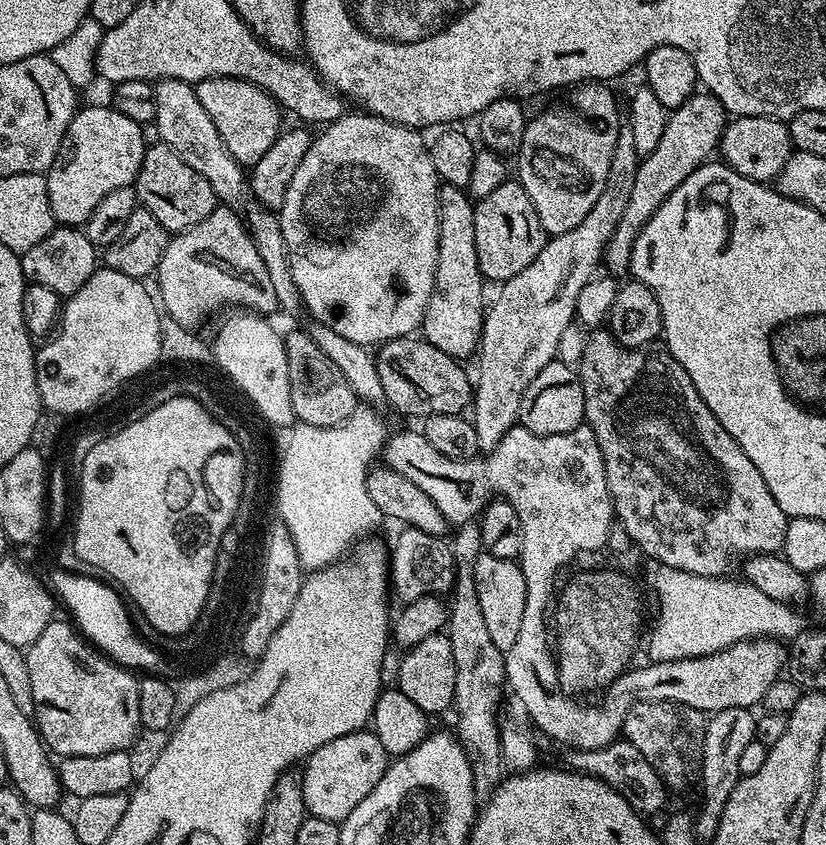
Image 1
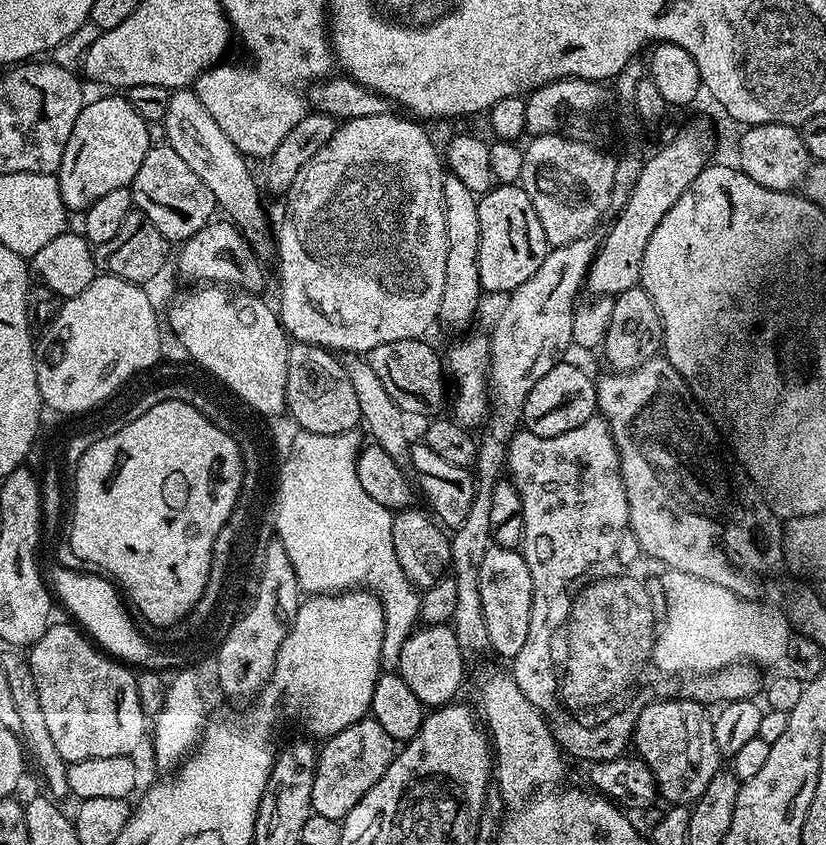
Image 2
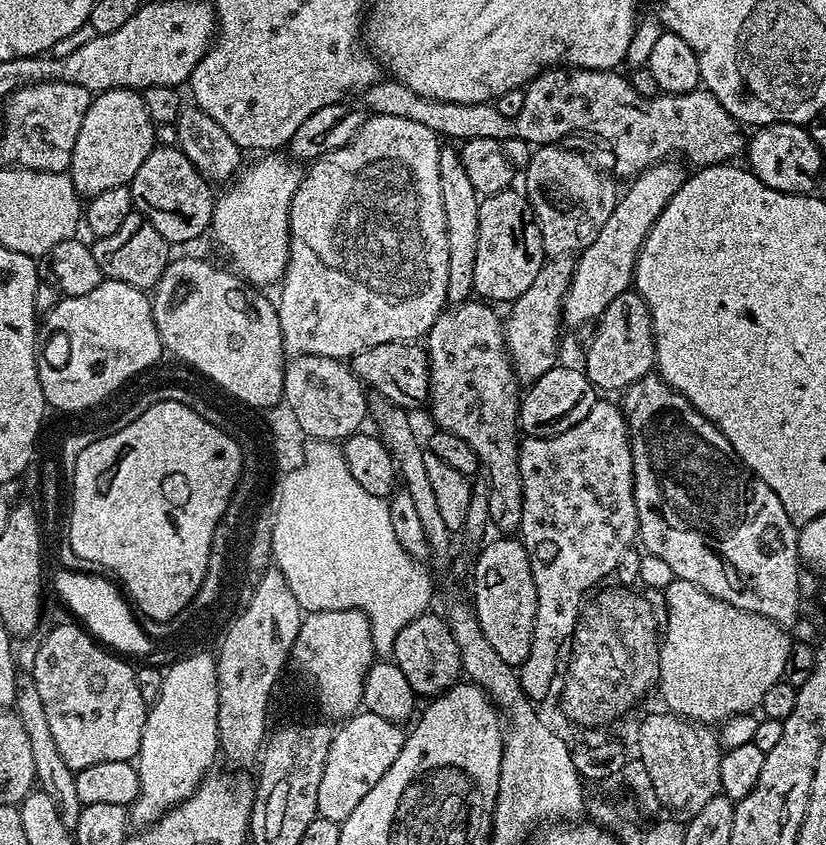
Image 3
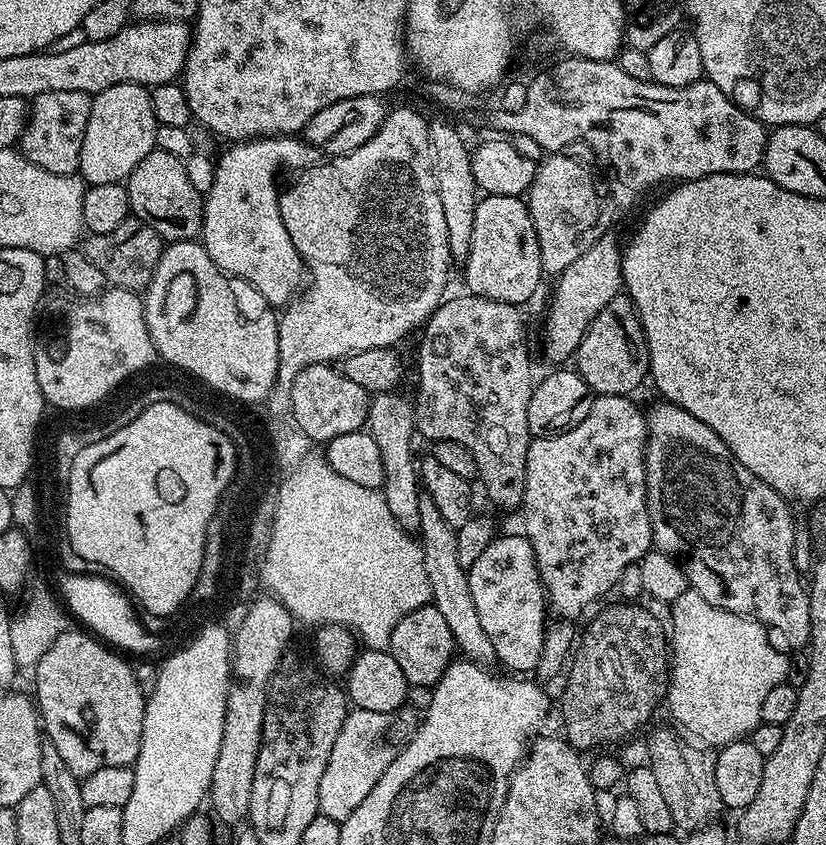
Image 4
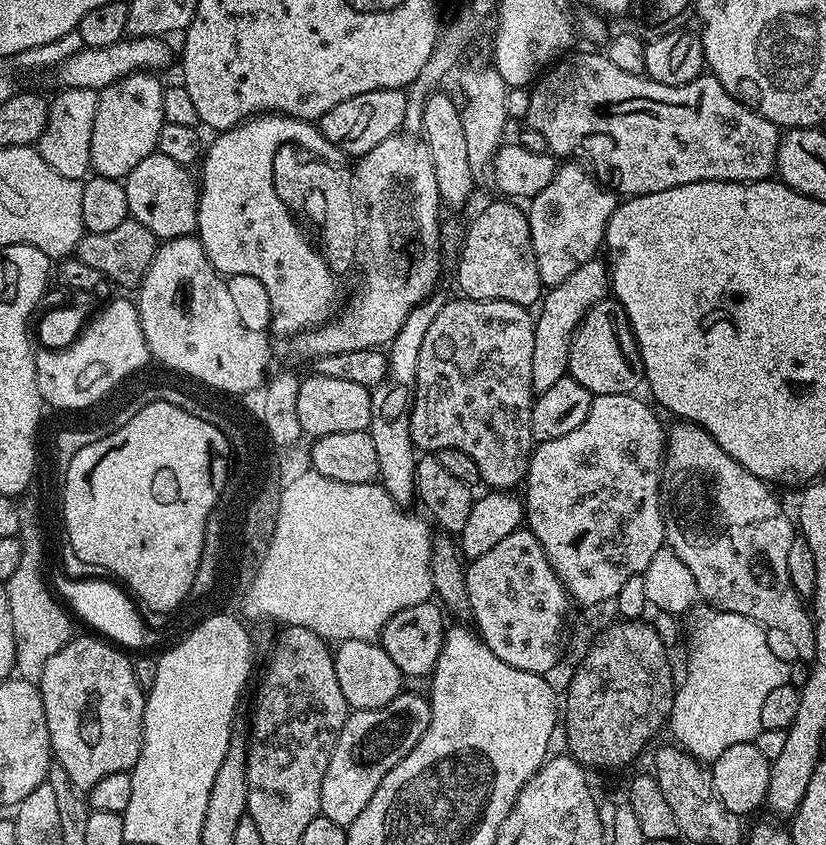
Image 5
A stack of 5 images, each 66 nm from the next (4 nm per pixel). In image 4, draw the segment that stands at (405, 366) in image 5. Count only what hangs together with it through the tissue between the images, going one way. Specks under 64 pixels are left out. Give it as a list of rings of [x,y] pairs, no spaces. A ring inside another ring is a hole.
[[[377,392],[368,402],[368,423],[366,431],[378,442],[378,451],[382,454],[382,474],[384,483],[382,491],[390,514],[398,526],[416,530],[418,520],[418,498],[422,493],[422,480],[418,475],[418,464],[412,461],[412,436],[416,426],[416,413],[411,399],[396,392]]]

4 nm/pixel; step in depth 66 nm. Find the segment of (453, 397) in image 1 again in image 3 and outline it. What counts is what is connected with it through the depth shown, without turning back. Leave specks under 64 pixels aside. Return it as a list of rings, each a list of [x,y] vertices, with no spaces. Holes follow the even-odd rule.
[[[399,340],[386,342],[382,346],[370,346],[370,350],[362,350],[351,357],[350,367],[354,375],[360,379],[361,384],[371,389],[375,395],[385,396],[391,404],[413,410],[419,404],[429,403],[428,354],[419,343]]]

